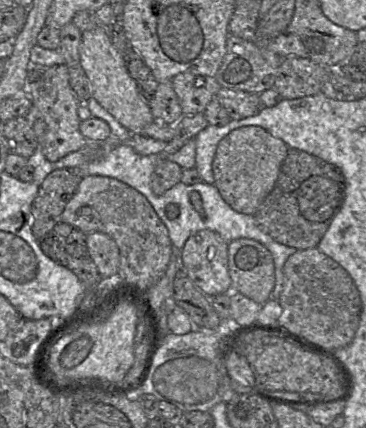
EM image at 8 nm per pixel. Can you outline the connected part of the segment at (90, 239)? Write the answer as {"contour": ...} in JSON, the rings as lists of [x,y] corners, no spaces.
{"contour":[[[100,232],[86,234],[88,252],[102,278],[116,276],[119,270],[120,255],[116,242]]]}

